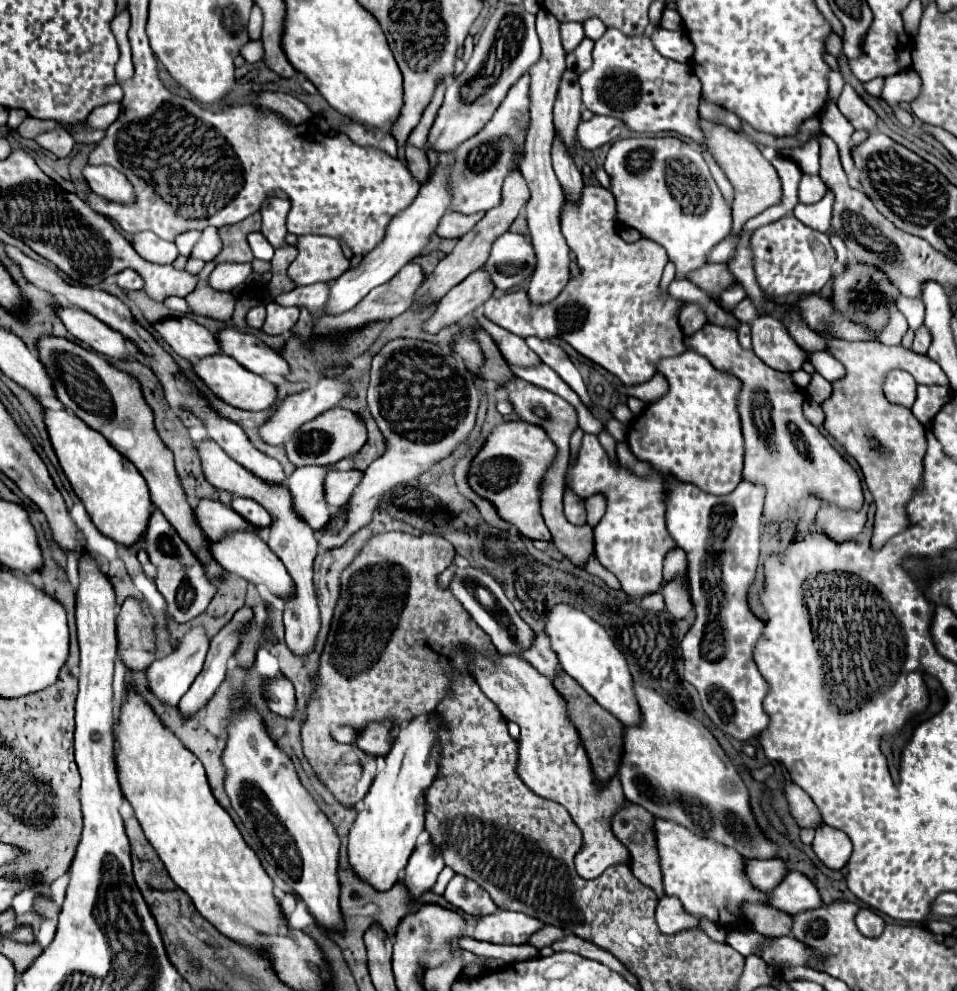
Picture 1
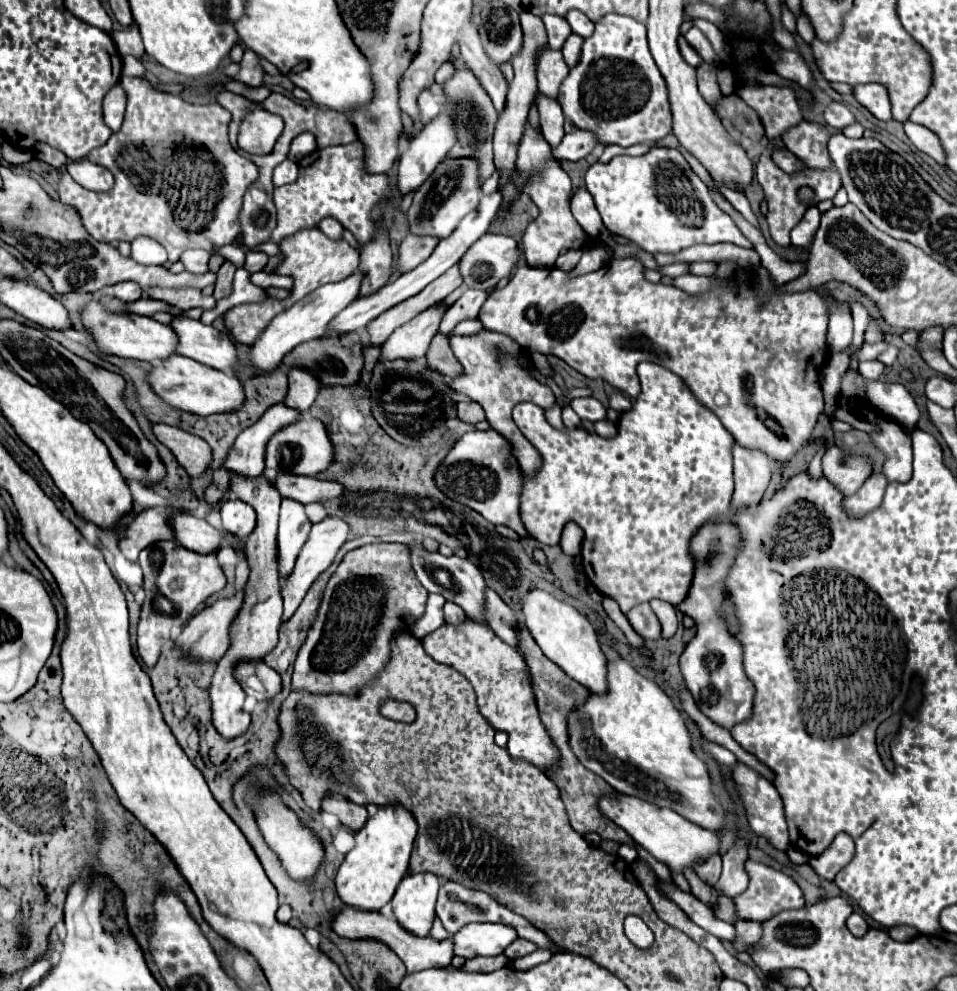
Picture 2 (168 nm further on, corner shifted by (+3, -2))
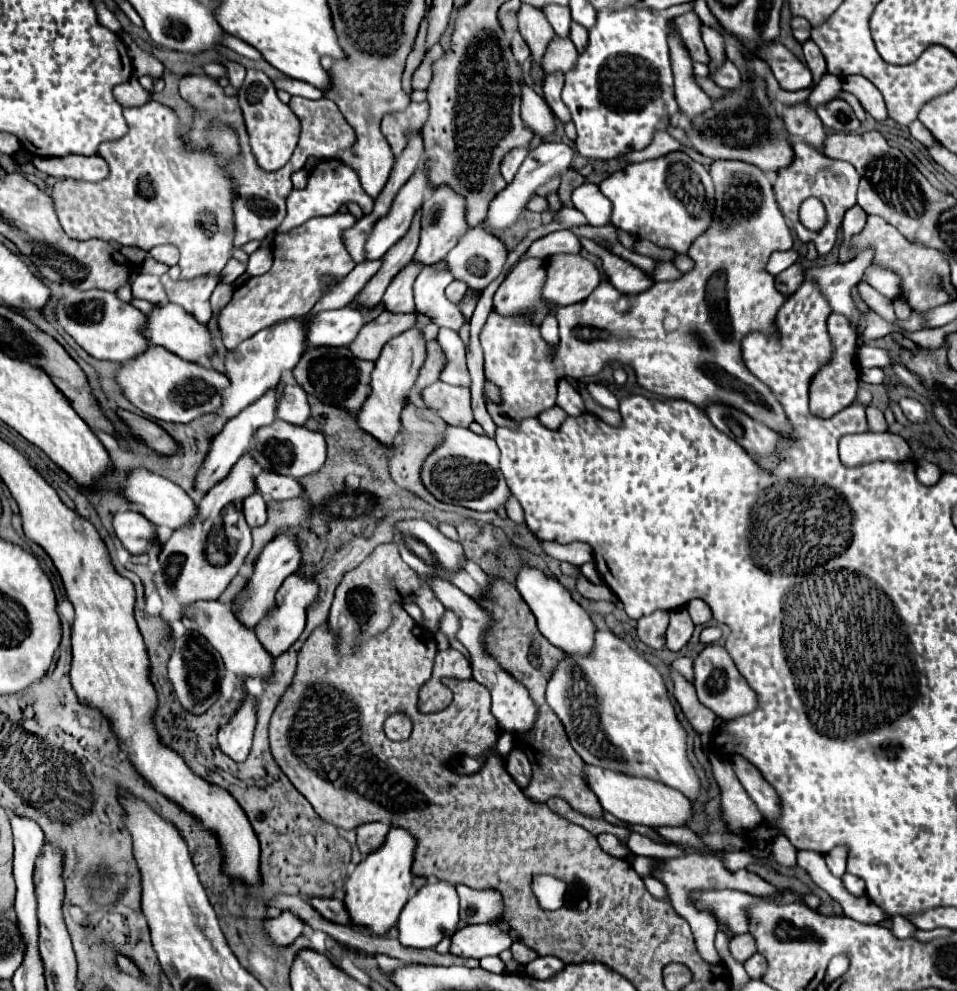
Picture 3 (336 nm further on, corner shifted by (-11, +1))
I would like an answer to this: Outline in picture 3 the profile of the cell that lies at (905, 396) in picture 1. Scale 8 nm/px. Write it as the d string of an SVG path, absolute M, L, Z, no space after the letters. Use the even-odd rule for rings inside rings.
M910 397L902 399L902 401L900 401L900 409L904 411L906 419L912 421L912 423L922 423L922 421L926 419L926 409L924 409L924 405L918 403L916 399L910 399Z

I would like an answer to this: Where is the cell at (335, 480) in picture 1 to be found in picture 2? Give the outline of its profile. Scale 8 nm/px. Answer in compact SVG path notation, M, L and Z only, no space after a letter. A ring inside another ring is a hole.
M276 474L274 484L284 498L292 498L302 504L324 502L328 498L338 498L340 494L344 494L344 486L340 486L340 482L320 480L314 476Z

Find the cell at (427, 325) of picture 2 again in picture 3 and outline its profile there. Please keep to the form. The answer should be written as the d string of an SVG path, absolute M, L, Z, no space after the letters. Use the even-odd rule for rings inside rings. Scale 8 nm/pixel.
M414 327L414 329L404 331L398 337L390 339L386 343L386 347L382 349L380 357L376 359L376 367L374 367L372 379L370 379L370 395L358 413L358 427L362 431L366 431L370 437L384 443L388 449L392 449L398 441L400 413L410 401L412 385L418 377L418 371L420 371L424 359L426 359L424 345L426 345L426 341L422 339L420 331Z

